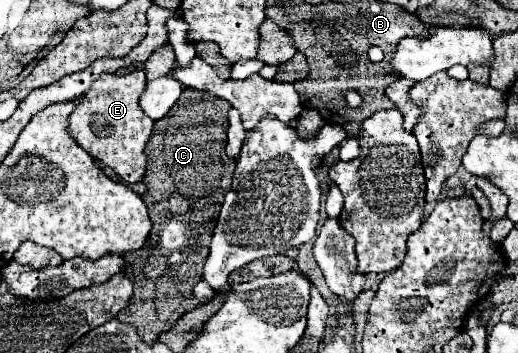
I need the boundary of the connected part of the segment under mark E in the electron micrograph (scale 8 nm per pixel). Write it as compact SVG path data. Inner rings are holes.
M135 69L127 75L103 73L91 89L77 99L75 111L69 115L69 135L93 157L111 167L125 183L137 183L145 175L145 145L151 139L153 119L139 107L139 97L145 89L145 71Z

